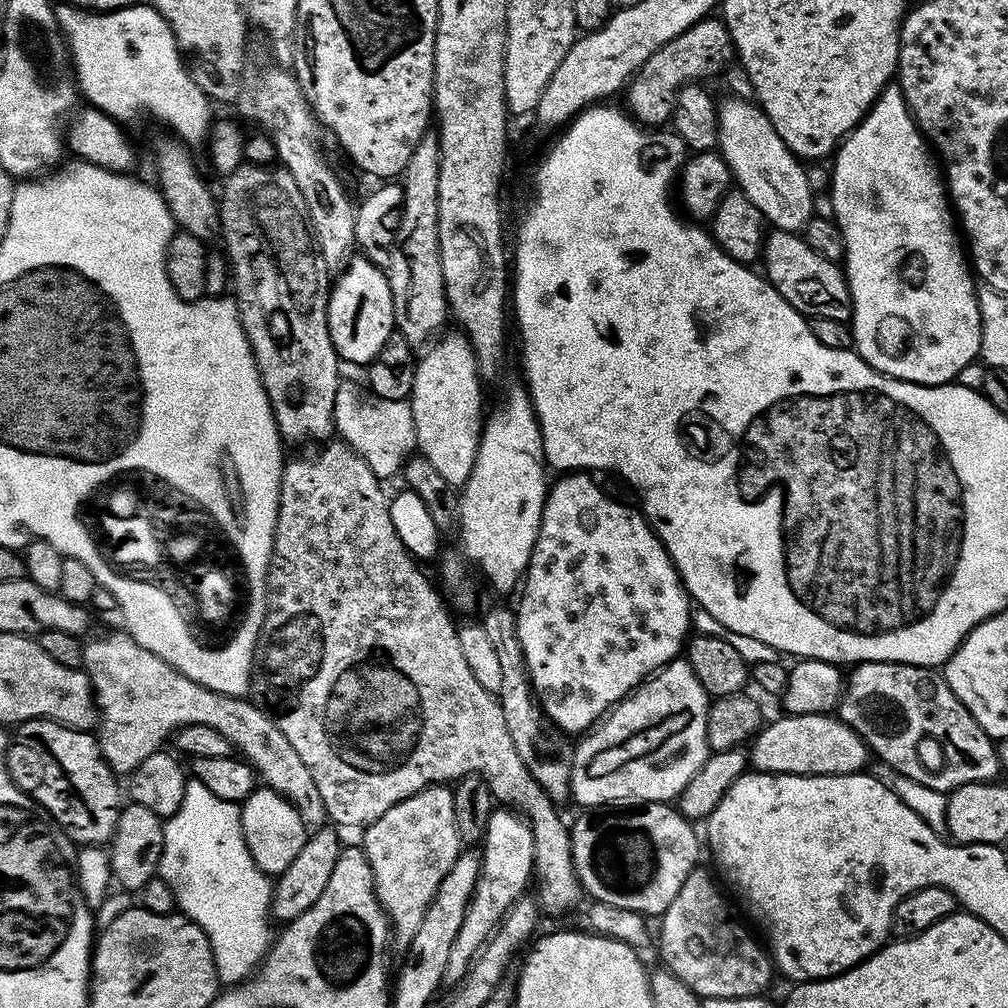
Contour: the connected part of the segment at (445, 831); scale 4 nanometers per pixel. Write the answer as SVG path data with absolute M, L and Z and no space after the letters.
M434 784L418 794L390 806L382 818L363 829L364 857L372 871L372 885L378 902L384 908L390 925L390 940L400 950L412 945L430 902L442 886L442 878L450 874L450 866L459 858L462 845L458 826L454 826L452 788Z

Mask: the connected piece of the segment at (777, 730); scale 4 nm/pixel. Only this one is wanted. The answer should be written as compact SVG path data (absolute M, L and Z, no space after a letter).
M784 714L781 717L773 724L765 723L751 743L750 764L755 771L795 776L845 776L869 767L868 743L843 719L832 714Z

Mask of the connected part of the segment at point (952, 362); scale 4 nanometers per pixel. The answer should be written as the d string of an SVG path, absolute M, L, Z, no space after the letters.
M899 90L881 92L875 104L872 105L871 112L844 137L842 143L835 149L836 165L832 168L832 209L830 209L836 225L842 230L844 239L842 267L844 275L848 278L848 293L852 299L850 323L856 355L863 358L871 368L878 370L884 376L892 376L895 380L905 380L911 384L929 386L955 381L960 375L962 366L966 366L980 356L980 335L982 334L980 303L976 297L978 284L974 279L974 272L970 267L965 245L962 243L957 225L954 223L954 212L950 207L950 197L946 191L945 181L942 179L941 169L934 156L934 161L932 161L931 155L933 156L933 153L930 151L928 141L925 140L924 135L916 127L915 120L908 113L908 103L904 101L904 95Z

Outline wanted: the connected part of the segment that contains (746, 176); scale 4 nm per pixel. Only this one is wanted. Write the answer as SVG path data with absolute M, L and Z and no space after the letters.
M728 96L717 107L718 151L728 163L735 187L758 206L765 221L773 229L799 233L807 229L808 220L814 214L812 208L812 184L799 156L795 156L778 138L778 130L770 118L751 99Z

